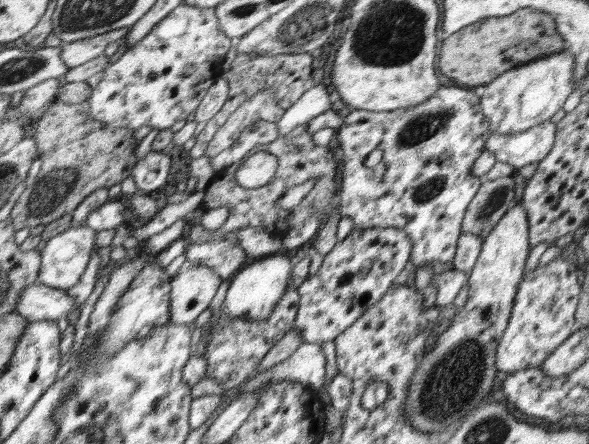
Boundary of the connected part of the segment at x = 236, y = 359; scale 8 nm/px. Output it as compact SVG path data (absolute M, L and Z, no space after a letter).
M286 288L269 316L259 322L231 318L222 312L221 307L221 314L213 327L212 338L209 339L208 348L202 355L205 356L208 365L206 378L214 379L226 391L242 385L245 380L252 377L262 358L288 333L288 330L293 328L298 306L297 290Z

